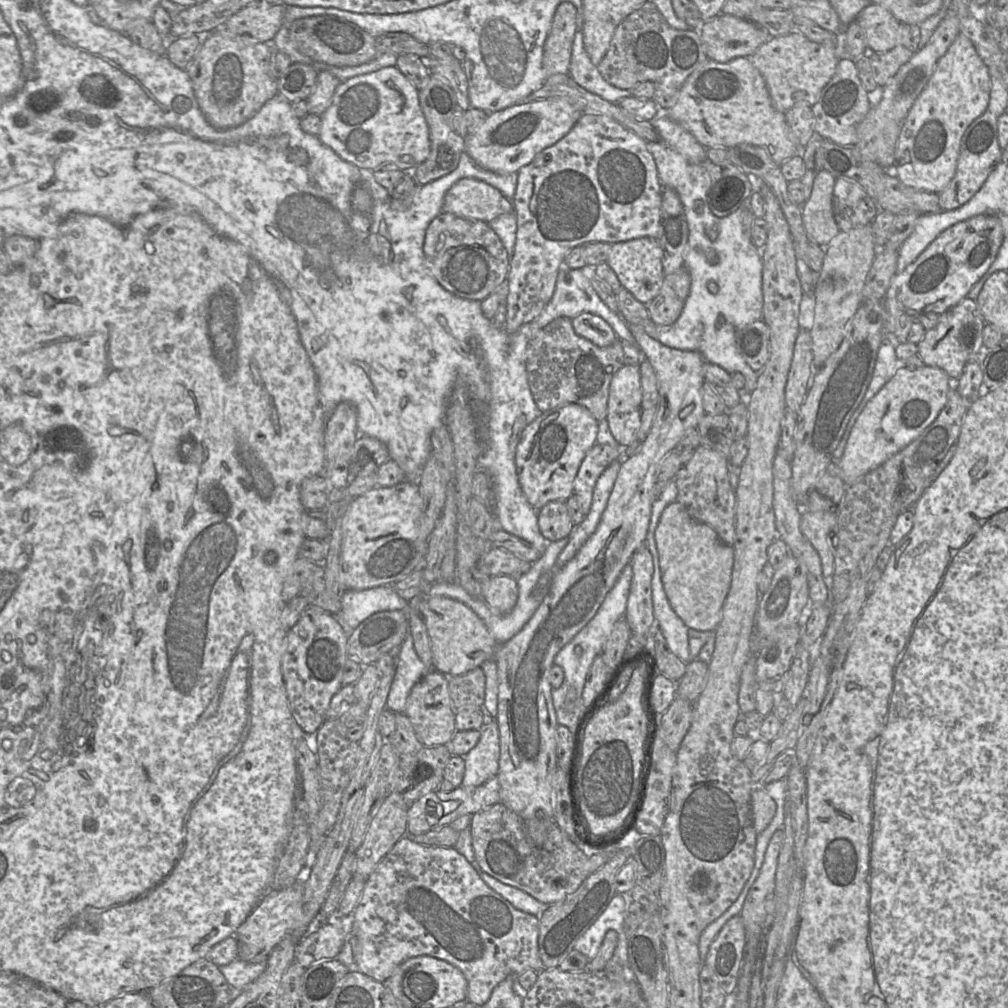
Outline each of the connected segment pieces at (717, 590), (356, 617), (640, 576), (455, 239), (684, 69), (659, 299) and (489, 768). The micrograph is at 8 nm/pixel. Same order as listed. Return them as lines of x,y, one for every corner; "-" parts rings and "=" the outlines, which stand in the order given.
677,500
663,510
655,541
661,580
672,609
689,629
715,631
731,585
733,547
724,544
709,525
696,521
=
393,585
365,590
346,589
341,596
342,609
338,619
346,633
351,633
371,615
384,611
405,611
409,602
400,597
=
644,545
636,550
631,560
633,577
624,618
626,619
633,635
648,635
655,621
652,601
652,576
654,572
653,557
=
442,212
432,220
426,230
423,254
426,267
437,282
446,291
462,299
481,302
503,282
507,282
510,257
498,235
485,221
=
647,1
626,16
616,27
609,48
597,68
608,83
620,89
632,90
641,82
653,82
655,86
653,100
660,109
670,110
676,104
680,90
688,76
707,60
705,45
699,34
693,29
678,30
671,27
657,6
=
684,266
666,275
659,293
646,305
653,323
661,326
673,324
683,310
690,286
690,274
=
495,720
483,725
476,746
462,756
465,761
465,772
460,787
479,786
497,776
499,756
499,728

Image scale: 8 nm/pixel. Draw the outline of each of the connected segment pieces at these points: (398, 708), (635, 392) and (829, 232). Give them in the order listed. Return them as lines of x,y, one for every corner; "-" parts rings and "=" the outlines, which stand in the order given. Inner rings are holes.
408,634
397,650
394,670
394,678
388,694
386,708
398,714
404,713
406,701
416,683
424,678
430,670
435,669
424,665
415,652
412,636
=
624,365
610,382
606,416
614,439
622,447
636,439
641,425
641,403
639,365
=
822,169
814,179
811,196
801,205
808,239
825,247
840,231
833,215
835,181
830,172

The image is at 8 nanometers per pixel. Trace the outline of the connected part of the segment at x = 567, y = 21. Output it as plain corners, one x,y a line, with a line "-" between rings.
568,1
556,7
543,51
546,78
553,74
569,74
572,43
577,30
576,13
576,7

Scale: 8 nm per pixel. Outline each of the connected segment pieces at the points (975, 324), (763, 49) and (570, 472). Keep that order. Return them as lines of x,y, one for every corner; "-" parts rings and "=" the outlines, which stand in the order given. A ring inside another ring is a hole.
965,297
957,305
940,314
935,327
927,330
923,339
917,343
917,354
924,365
940,368
951,380
956,381
967,362
978,361
984,354
983,330
985,326
986,322
976,300
=
798,30
770,38
751,57
765,79
773,107
786,113
797,103
813,106
836,72
839,57
834,48
809,40
=
566,404
544,412
523,431
516,448
518,481
529,504
536,510
552,501
566,501
573,495
579,467
596,444
599,422
578,404

